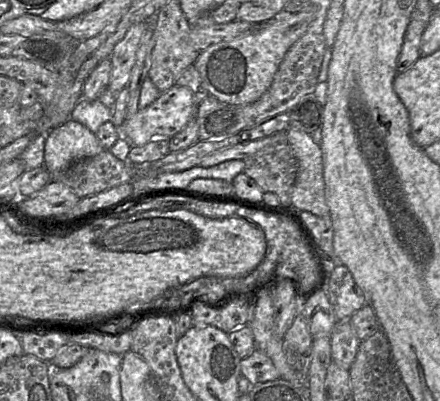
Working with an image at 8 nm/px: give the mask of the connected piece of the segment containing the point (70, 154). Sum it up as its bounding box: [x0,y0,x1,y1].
[44,119,104,176]

